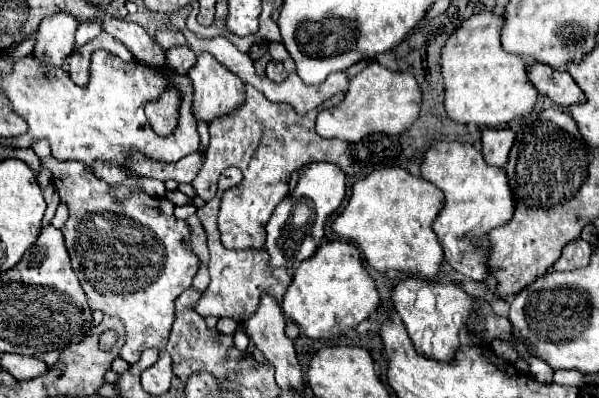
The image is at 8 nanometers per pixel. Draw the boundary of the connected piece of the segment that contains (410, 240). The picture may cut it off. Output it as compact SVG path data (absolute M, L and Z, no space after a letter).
M402 168L374 170L352 186L348 206L332 222L332 230L364 252L366 262L378 270L398 270L410 276L434 278L444 260L442 246L432 230L432 222L444 206L444 194L422 176L412 176Z

